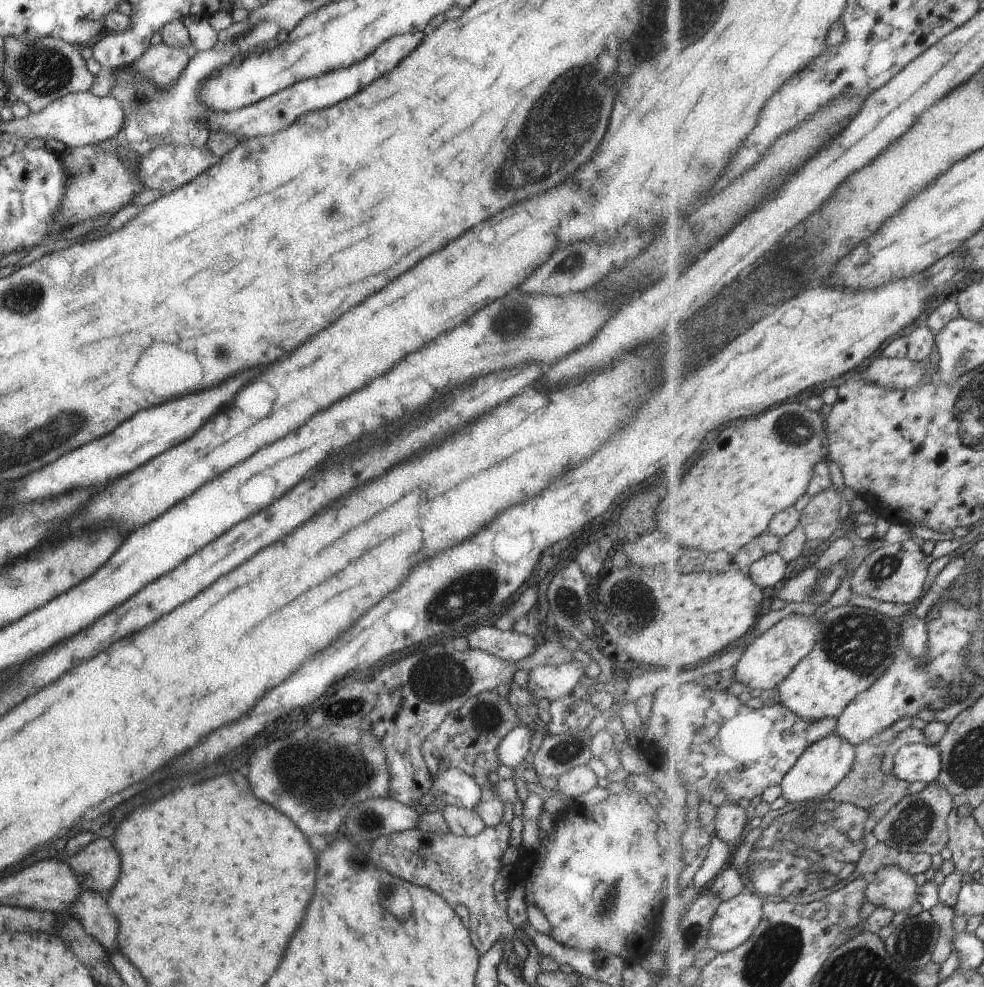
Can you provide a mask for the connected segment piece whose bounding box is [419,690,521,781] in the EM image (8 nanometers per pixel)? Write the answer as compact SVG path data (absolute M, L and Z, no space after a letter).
M494 690L481 691L476 695L467 697L467 700L459 708L450 712L439 723L439 726L426 736L419 750L431 776L437 771L454 768L466 772L470 777L474 777L479 781L485 780L487 774L492 770L497 770L499 764L498 759L495 758L495 746L507 732L517 725L521 725L520 720L514 708L507 702L506 697L497 695Z

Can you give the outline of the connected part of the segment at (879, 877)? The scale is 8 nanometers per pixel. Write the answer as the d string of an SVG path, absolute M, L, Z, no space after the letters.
M889 865L873 873L868 881L865 900L876 906L885 906L894 912L903 912L906 917L912 914L908 910L917 900L917 887L913 875L895 865Z

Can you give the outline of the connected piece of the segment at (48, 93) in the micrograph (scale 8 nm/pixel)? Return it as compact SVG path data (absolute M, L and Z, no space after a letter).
M8 36L2 46L2 80L6 89L23 101L31 113L46 107L52 100L67 93L87 91L93 82L93 75L87 70L86 60L80 54L80 47L59 39L44 36L32 41Z

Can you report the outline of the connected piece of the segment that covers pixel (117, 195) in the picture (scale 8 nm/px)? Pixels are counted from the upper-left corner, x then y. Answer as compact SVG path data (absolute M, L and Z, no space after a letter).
M93 145L65 147L60 153L62 166L66 171L66 187L58 204L58 216L71 228L74 224L95 220L99 216L117 212L133 200L144 186L140 183L137 168L130 169L110 147L101 150Z

